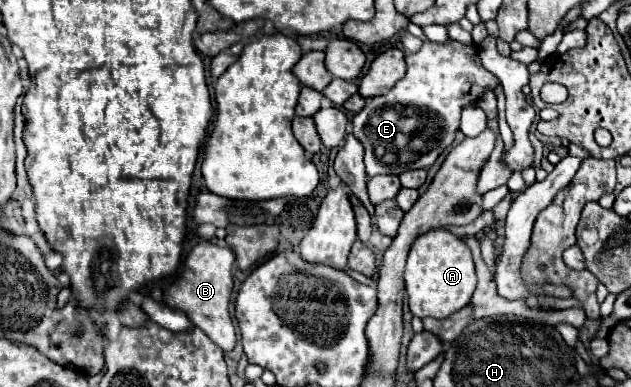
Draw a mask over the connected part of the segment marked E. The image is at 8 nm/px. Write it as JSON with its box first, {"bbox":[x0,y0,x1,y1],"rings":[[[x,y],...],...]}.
{"bbox":[353,40,499,178],"rings":[[[447,40],[445,44],[425,42],[419,52],[405,56],[407,74],[393,86],[391,92],[367,100],[365,108],[353,118],[353,134],[357,140],[361,140],[361,144],[367,150],[365,172],[369,178],[377,174],[399,176],[401,172],[407,172],[413,168],[427,170],[429,166],[435,164],[437,156],[447,146],[453,144],[455,134],[459,130],[461,110],[469,104],[475,104],[487,90],[495,90],[499,86],[499,80],[481,64],[477,64],[475,56],[477,56],[475,44],[461,44],[455,40]]]}

